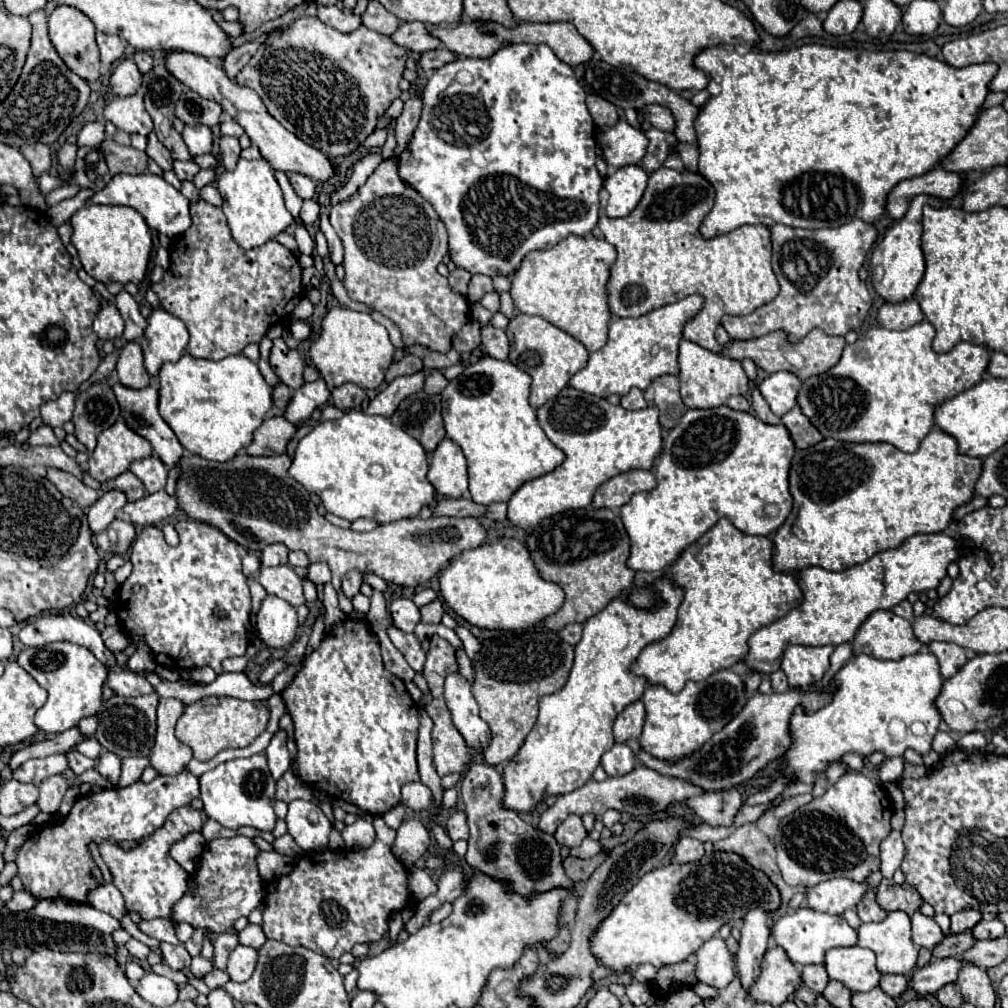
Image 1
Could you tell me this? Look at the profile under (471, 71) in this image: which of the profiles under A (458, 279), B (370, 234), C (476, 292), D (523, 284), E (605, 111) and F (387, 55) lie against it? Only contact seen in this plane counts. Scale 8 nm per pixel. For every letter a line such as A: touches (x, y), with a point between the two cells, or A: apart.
A: touches (465, 269)
B: touches (425, 201)
C: touches (482, 273)
D: touches (549, 247)
E: touches (589, 113)
F: apart

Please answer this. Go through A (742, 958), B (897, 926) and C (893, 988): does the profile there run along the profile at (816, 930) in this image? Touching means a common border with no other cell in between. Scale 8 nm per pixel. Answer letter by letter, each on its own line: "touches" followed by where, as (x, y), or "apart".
A: touches (770, 931)
B: touches (856, 937)
C: apart

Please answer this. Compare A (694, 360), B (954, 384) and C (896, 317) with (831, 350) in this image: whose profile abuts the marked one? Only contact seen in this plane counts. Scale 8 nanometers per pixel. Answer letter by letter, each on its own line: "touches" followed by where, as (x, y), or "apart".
A: touches (731, 357)
B: touches (828, 369)
C: apart

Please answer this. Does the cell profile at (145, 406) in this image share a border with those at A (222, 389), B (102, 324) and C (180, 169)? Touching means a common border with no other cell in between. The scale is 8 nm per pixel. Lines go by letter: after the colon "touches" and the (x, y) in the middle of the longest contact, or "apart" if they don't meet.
A: touches (165, 421)
B: apart
C: apart

